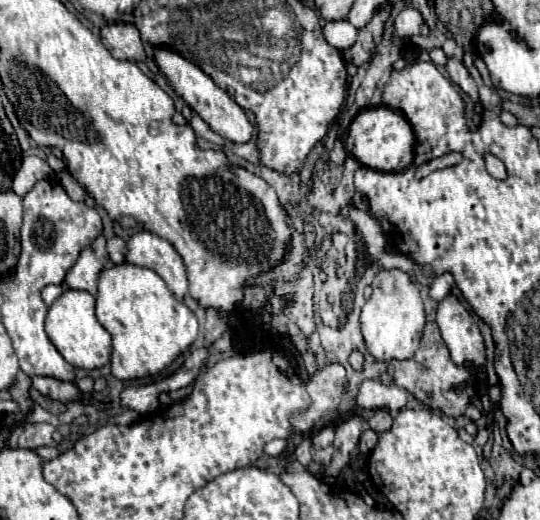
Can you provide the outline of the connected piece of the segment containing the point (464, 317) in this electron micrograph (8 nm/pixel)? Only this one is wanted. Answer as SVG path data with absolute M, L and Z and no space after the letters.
M452 293L438 303L436 323L440 325L442 339L446 341L454 363L462 365L464 361L472 361L476 367L484 363L484 341L480 329Z

